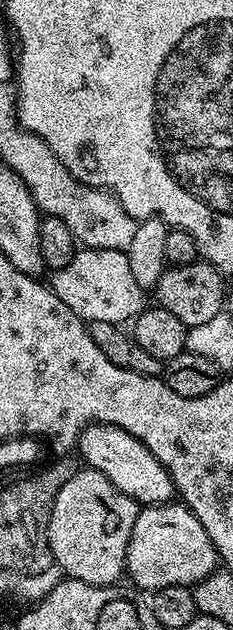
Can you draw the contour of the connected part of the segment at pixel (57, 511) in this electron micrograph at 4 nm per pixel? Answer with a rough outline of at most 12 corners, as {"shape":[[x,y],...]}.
{"shape":[[77,469],[48,521],[67,577],[116,586],[141,503]]}

